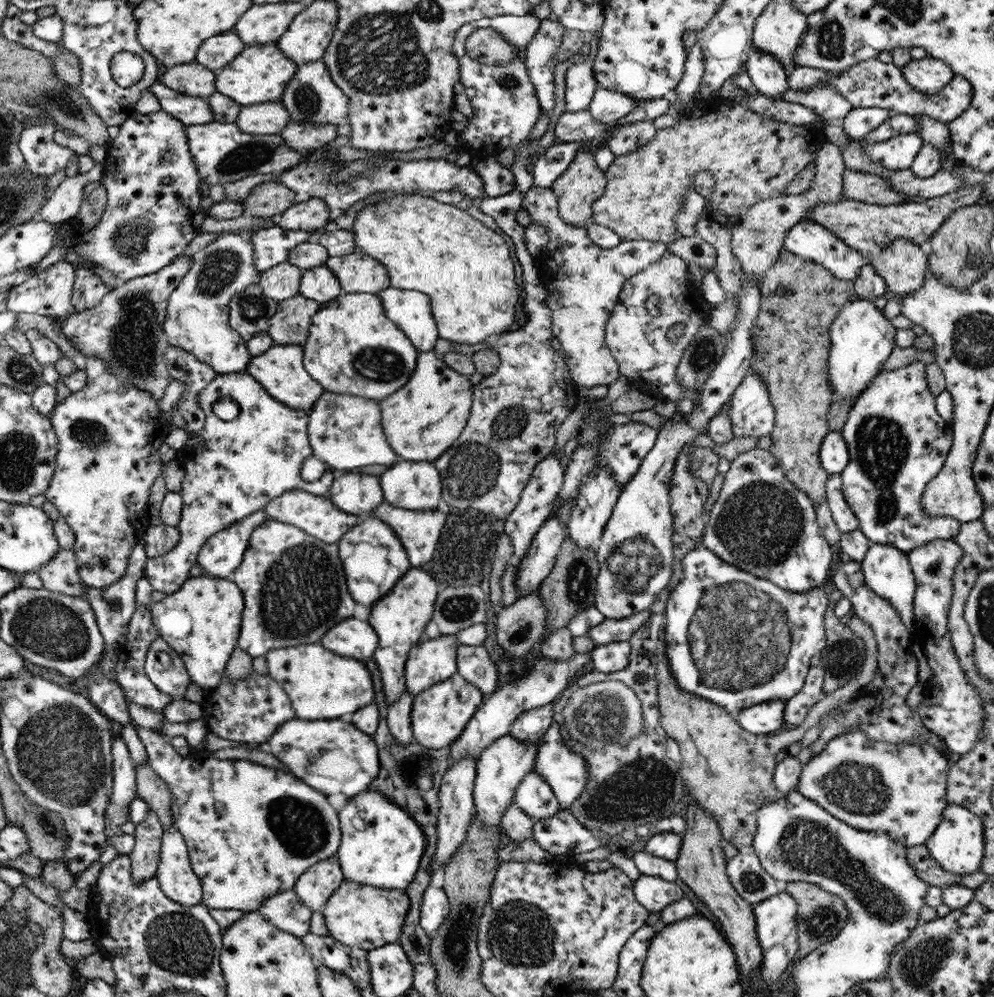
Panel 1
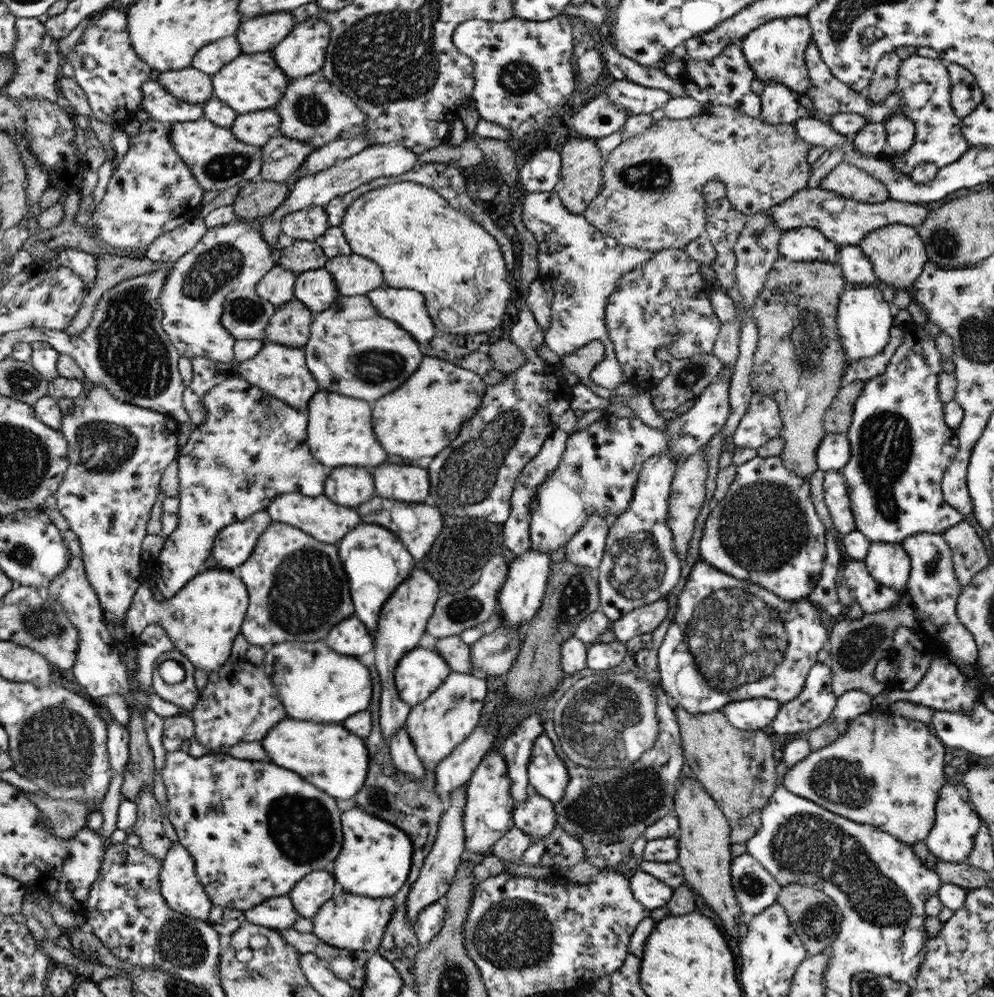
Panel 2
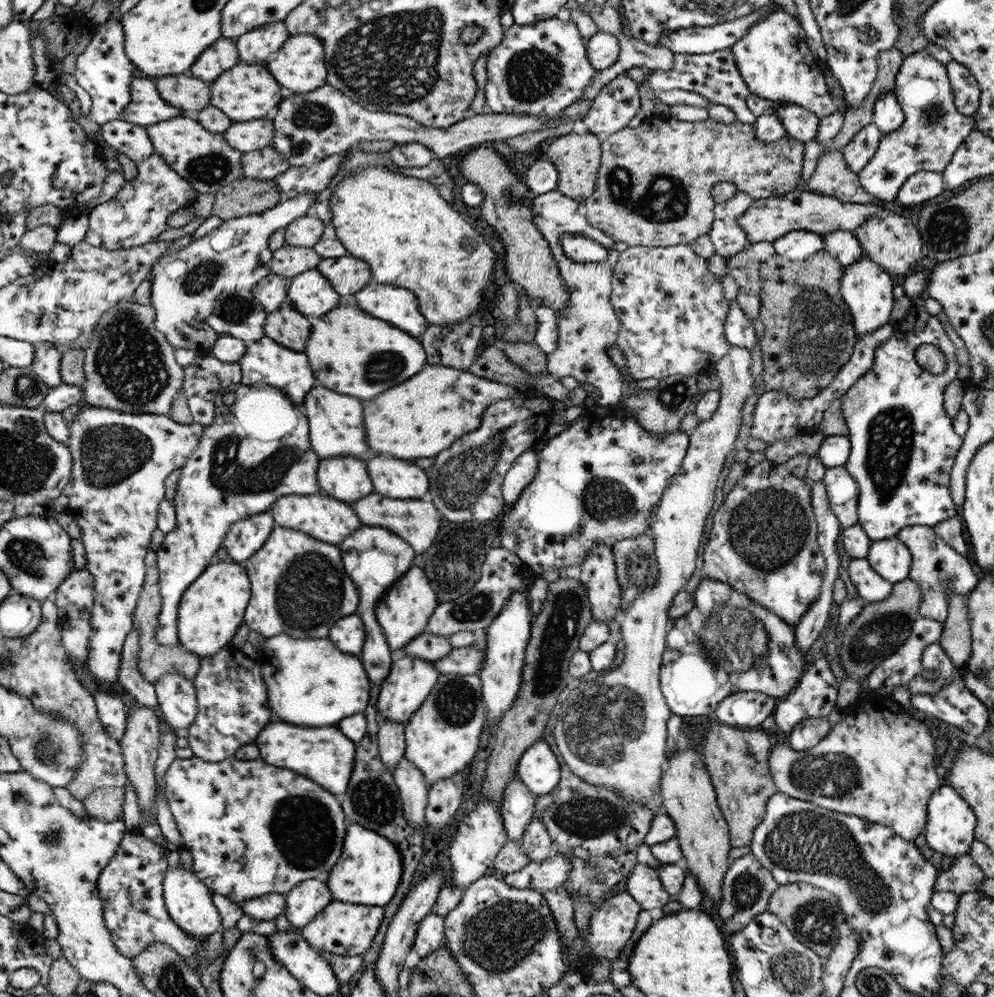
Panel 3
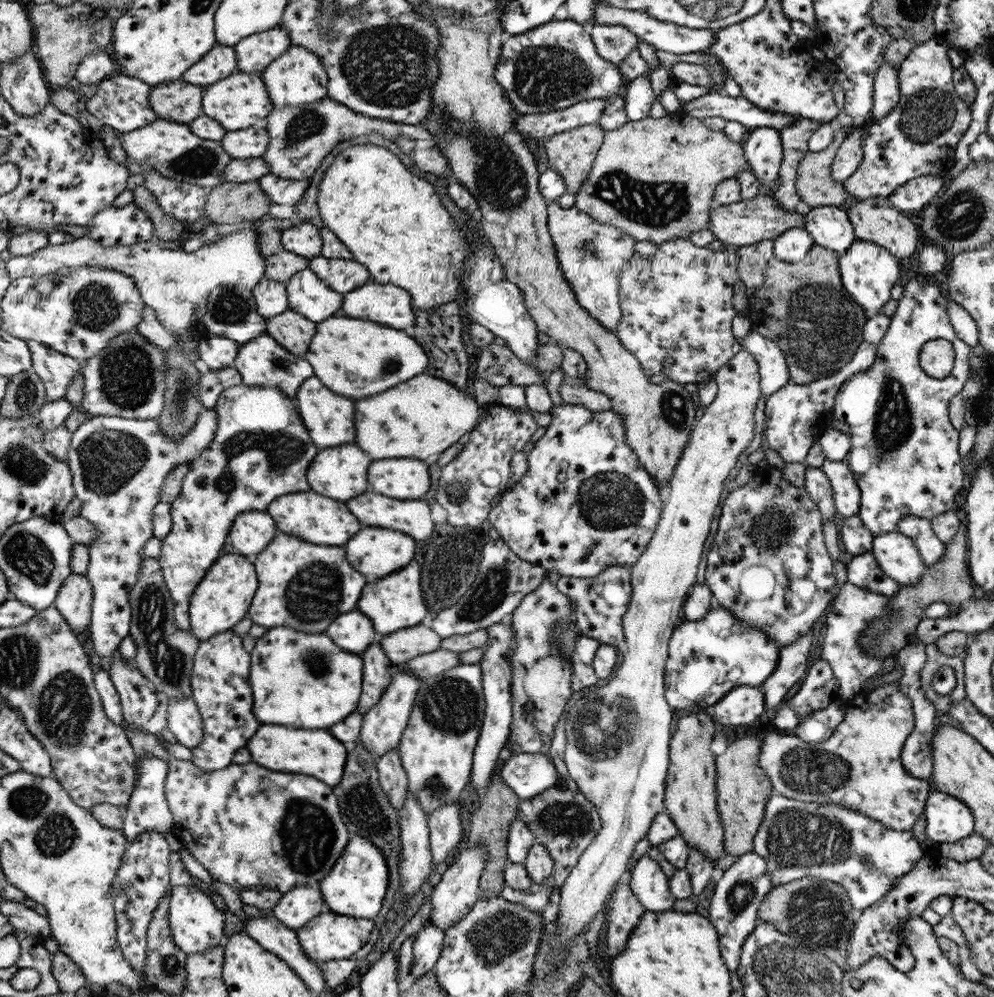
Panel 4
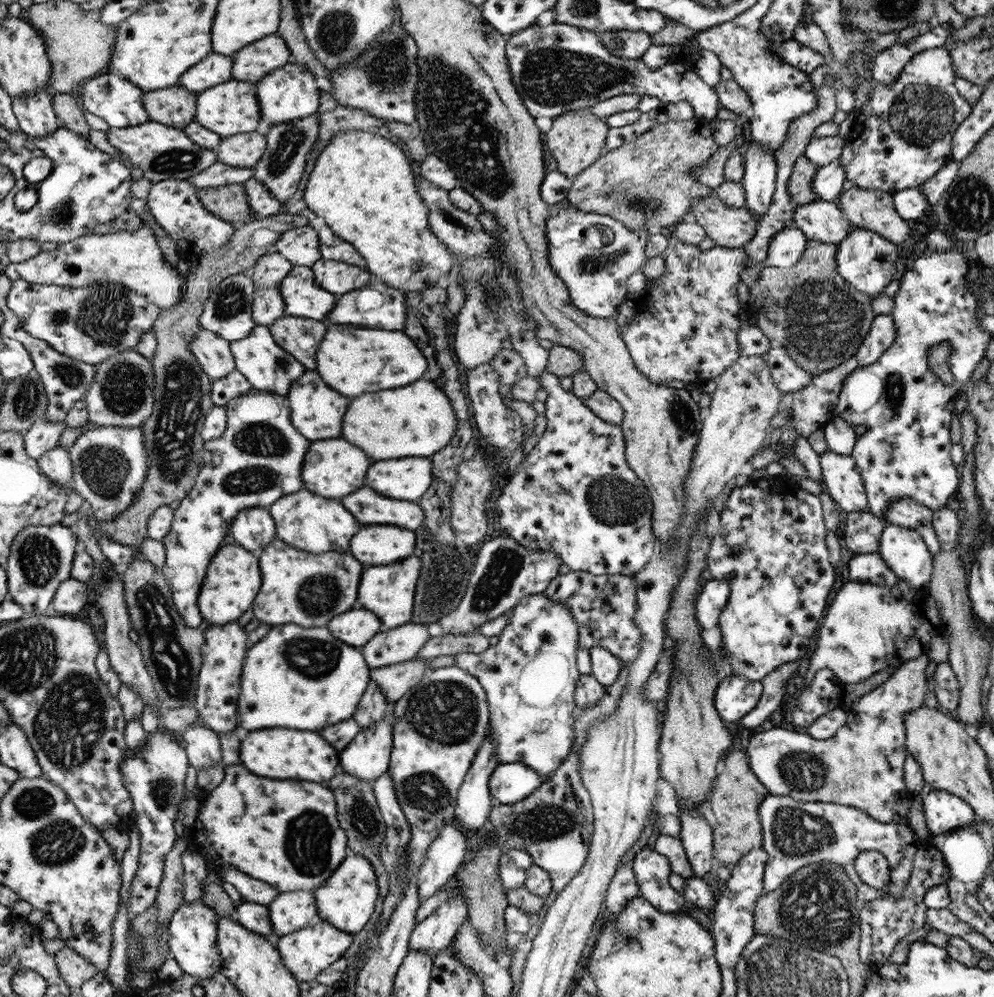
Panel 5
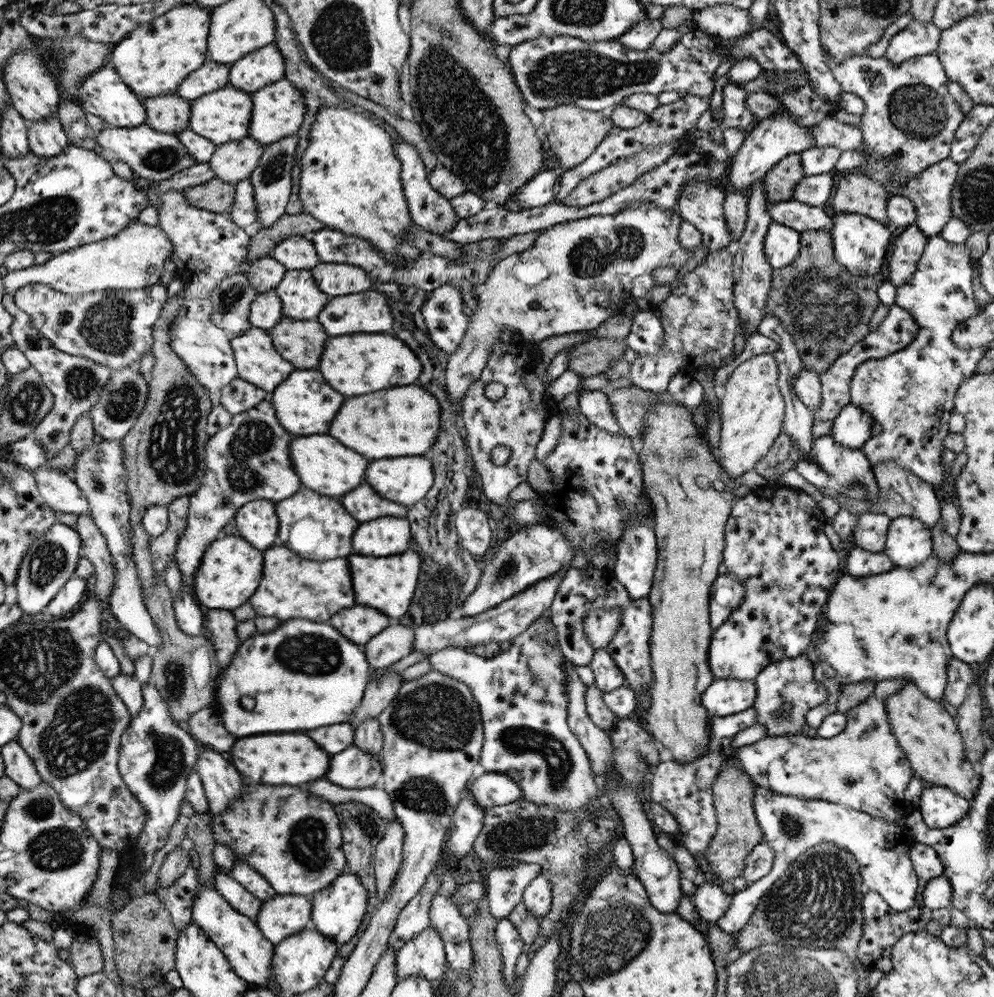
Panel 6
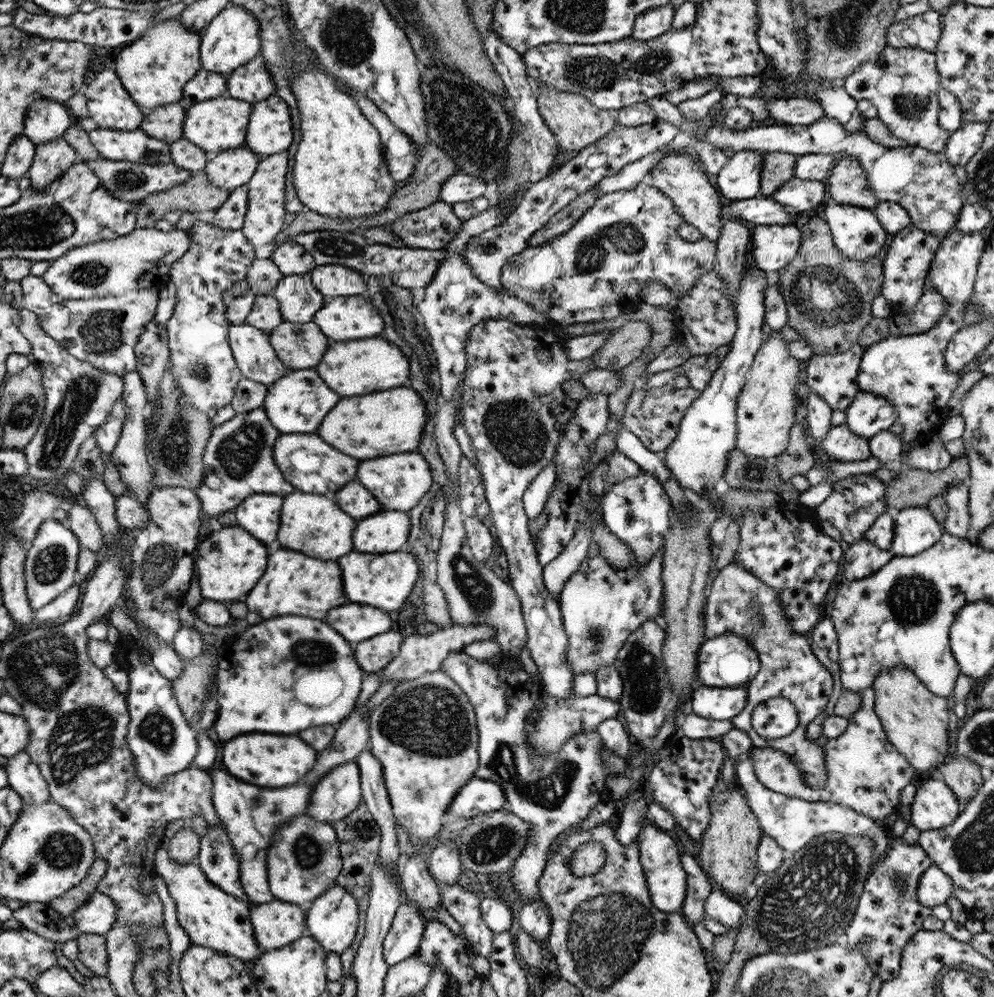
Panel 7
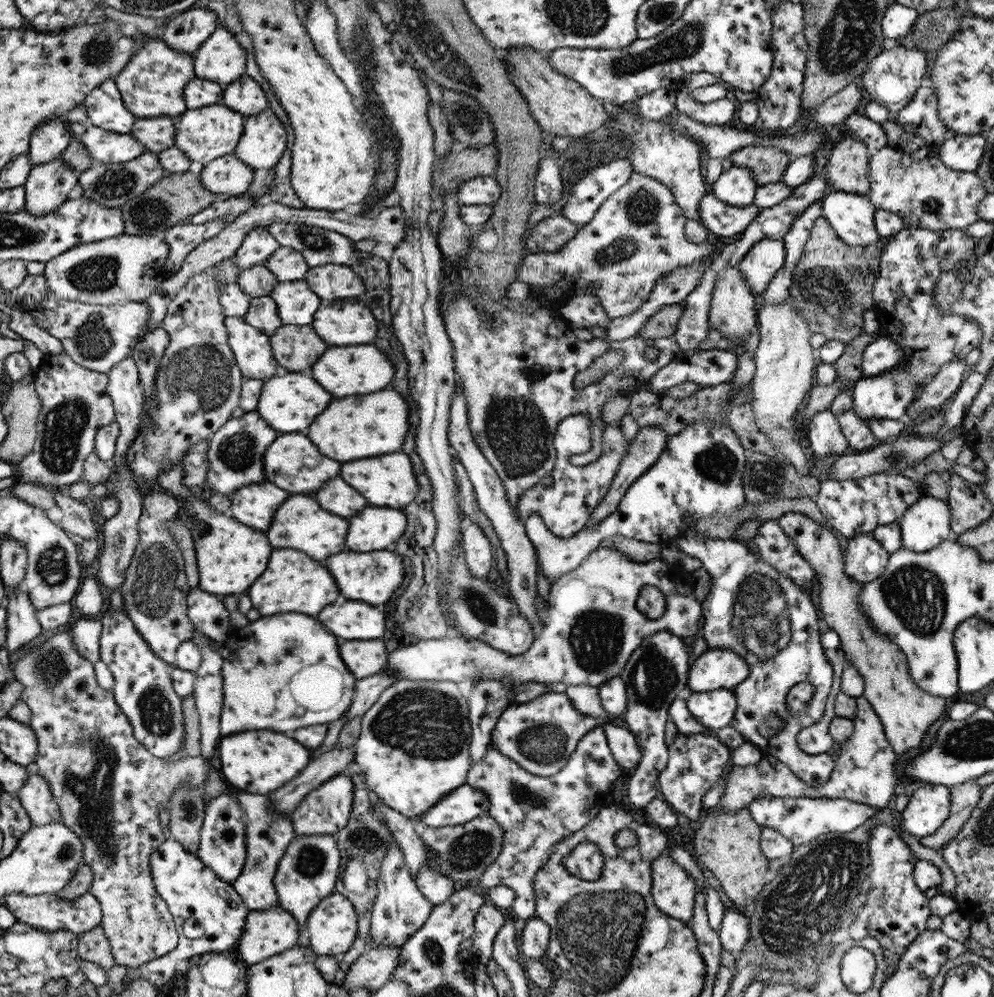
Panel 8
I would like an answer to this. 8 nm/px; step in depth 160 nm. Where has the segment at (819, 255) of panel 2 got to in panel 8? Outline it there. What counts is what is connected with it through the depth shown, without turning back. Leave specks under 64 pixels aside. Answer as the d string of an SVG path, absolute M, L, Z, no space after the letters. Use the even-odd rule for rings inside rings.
M762 238L737 264L744 284L756 297L763 294L774 275L784 266L785 254L785 242L781 238Z

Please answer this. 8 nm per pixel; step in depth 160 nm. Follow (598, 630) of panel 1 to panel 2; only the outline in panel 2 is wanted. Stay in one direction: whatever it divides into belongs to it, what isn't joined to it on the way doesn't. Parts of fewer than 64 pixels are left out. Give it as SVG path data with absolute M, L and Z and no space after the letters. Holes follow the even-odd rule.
M666 599L642 606L625 617L610 623L618 641L625 643L627 640L658 628L663 619L670 617L672 607Z

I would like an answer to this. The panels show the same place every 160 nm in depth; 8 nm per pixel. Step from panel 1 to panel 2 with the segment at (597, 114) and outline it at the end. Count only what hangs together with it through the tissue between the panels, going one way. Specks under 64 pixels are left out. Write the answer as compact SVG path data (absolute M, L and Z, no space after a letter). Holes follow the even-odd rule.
M618 79L606 88L602 88L601 94L606 95L616 106L626 110L629 116L651 113L658 108L664 108L665 104L672 99L670 93L665 90Z

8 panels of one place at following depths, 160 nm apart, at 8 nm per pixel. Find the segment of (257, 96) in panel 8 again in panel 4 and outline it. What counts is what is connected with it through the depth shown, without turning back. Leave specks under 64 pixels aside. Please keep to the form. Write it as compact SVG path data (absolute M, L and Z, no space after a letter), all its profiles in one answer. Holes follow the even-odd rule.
M284 28L252 34L233 46L237 56L237 68L252 74L264 72L265 68L281 57L292 44L288 31Z

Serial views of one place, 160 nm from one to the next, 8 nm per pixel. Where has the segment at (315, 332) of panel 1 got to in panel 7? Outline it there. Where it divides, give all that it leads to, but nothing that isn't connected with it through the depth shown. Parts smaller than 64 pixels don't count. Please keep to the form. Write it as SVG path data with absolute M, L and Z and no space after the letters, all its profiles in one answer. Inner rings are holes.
M382 338L338 342L330 346L330 354L322 358L322 366L316 366L316 370L342 396L358 396L358 394L396 388L396 386L402 386L410 376L410 364L404 358L404 354L394 344Z

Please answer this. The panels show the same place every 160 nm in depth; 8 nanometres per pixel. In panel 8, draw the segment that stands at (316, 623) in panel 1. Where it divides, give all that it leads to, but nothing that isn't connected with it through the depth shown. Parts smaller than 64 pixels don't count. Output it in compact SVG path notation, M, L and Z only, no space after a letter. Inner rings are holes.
M274 550L270 558L270 570L266 570L248 590L248 596L262 617L280 613L318 614L326 604L332 604L338 598L338 586L330 572L320 564L308 558L299 550Z

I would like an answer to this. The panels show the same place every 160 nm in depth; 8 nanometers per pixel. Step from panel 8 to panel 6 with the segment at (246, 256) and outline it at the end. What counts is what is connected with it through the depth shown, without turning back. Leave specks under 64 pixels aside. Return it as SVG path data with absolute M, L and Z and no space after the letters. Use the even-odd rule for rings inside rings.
M293 134L281 141L273 142L272 145L266 145L260 164L249 178L253 185L257 221L260 228L276 225L282 216L286 215L286 206L288 206L290 193L292 192L291 170L295 164L294 154L296 154L298 146L300 146L300 134Z

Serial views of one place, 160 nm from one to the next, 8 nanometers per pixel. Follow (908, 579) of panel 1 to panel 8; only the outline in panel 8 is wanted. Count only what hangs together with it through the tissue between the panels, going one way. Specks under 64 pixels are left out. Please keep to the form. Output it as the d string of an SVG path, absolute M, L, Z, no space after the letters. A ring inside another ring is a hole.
M921 496L898 520L904 548L926 552L953 537L948 500Z

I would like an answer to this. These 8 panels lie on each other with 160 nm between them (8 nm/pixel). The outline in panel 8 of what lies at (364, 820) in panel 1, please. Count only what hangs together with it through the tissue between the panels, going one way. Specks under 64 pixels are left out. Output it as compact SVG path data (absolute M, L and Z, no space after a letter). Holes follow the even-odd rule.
M342 890L326 897L310 913L309 948L316 955L342 956L356 940L358 915L347 893Z

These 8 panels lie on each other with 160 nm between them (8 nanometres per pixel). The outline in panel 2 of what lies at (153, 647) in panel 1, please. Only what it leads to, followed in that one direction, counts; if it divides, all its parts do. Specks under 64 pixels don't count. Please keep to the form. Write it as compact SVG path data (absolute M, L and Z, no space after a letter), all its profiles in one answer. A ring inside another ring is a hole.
M176 648L161 654L156 659L152 688L153 692L160 696L162 700L171 702L184 710L188 710L188 712L196 708L196 704L200 700L200 690L196 683L196 667L189 661L189 658L186 658L185 654L176 650ZM164 660L176 660L176 662L183 664L185 676L181 682L169 684L160 677L158 667Z

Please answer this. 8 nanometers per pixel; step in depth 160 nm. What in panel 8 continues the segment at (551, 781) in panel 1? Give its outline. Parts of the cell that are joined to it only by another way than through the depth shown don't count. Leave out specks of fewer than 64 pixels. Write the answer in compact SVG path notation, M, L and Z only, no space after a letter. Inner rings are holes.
M464 784L442 797L429 812L422 814L420 822L431 828L465 824L487 814L490 801L481 788Z

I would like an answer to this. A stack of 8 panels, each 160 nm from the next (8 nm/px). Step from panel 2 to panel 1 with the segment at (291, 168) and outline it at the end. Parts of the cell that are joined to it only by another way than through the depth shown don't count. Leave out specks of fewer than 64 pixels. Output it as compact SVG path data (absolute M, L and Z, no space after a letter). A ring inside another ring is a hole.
M290 123L279 134L285 142L300 154L306 155L329 144L337 137L338 126L308 125L308 123Z

